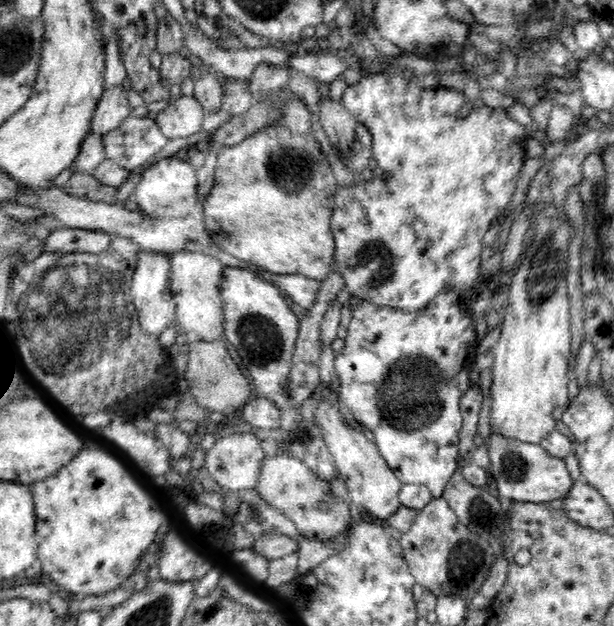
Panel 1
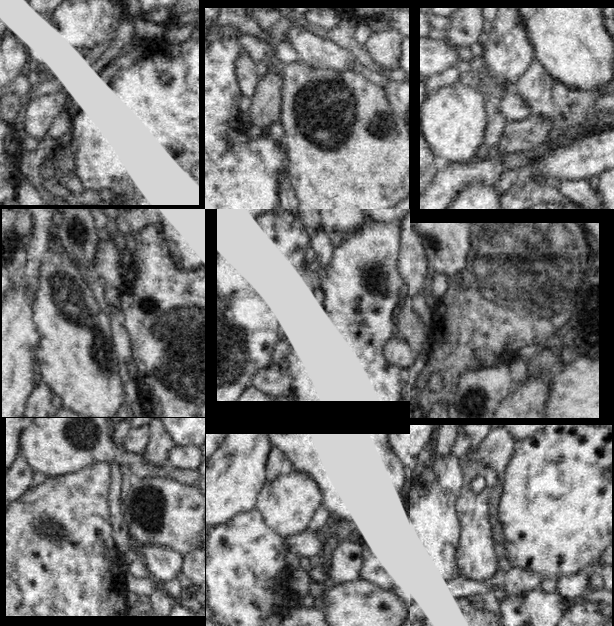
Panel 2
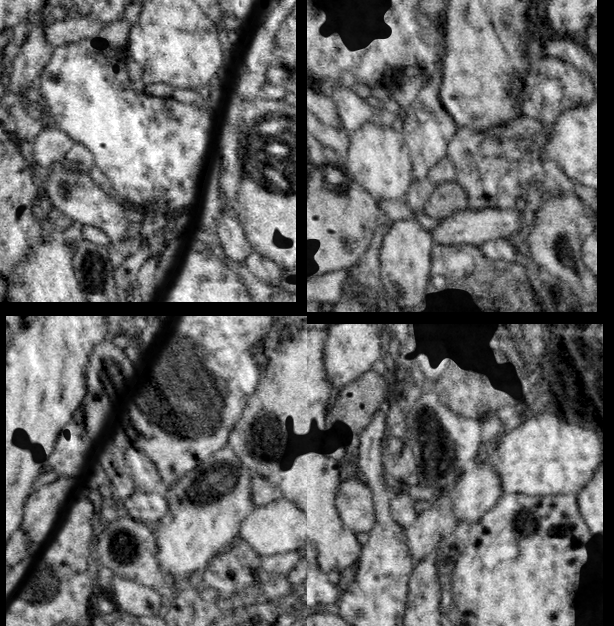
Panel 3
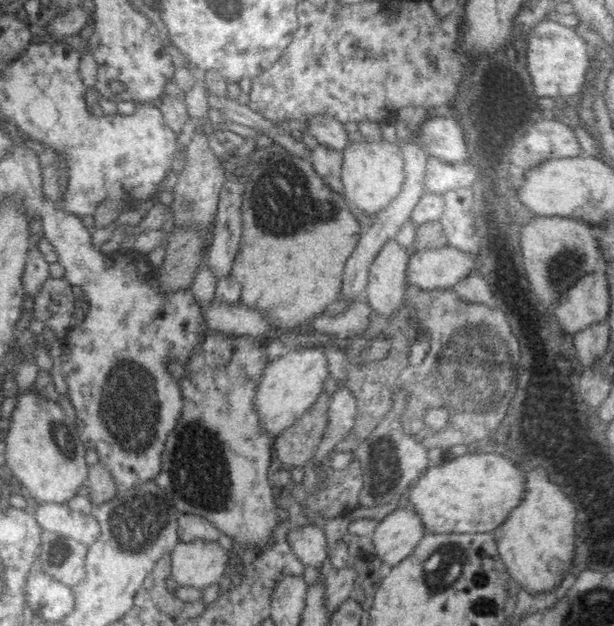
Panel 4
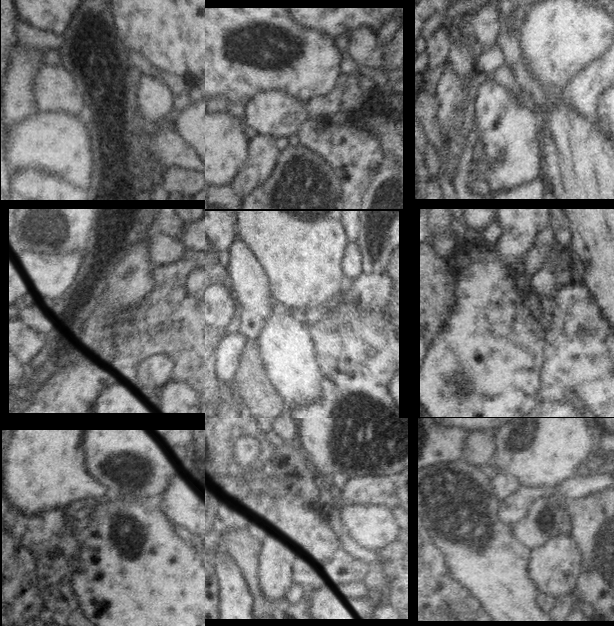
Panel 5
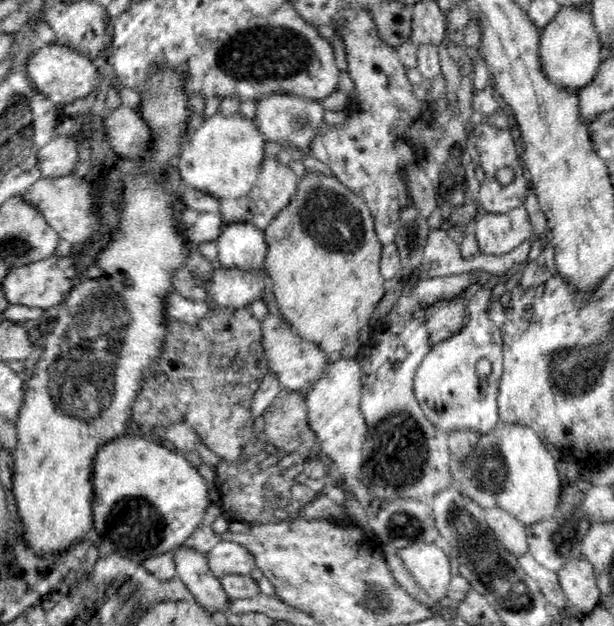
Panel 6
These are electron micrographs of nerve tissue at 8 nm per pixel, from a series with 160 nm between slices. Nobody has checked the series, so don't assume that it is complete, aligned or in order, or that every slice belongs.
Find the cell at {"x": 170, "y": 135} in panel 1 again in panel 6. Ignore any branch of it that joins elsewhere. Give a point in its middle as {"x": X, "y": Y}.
{"x": 290, "y": 121}

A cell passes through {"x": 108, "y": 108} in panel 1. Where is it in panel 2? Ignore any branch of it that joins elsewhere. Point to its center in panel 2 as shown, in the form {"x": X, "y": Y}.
{"x": 506, "y": 53}

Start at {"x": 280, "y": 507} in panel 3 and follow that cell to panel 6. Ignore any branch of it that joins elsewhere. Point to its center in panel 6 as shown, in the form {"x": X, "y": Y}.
{"x": 429, "y": 565}

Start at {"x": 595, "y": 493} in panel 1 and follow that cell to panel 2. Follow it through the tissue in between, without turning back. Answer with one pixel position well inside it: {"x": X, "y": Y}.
{"x": 19, "y": 475}

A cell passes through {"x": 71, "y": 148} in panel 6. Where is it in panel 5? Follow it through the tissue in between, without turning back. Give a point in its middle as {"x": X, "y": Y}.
{"x": 53, "y": 88}

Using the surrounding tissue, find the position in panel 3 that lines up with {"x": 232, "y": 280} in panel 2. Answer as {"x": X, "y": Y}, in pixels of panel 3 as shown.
{"x": 221, "y": 331}

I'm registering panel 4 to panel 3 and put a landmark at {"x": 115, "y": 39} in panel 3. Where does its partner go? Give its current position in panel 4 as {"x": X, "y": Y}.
{"x": 82, "y": 53}

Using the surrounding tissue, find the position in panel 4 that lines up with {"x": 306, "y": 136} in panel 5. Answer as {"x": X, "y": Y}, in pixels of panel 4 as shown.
{"x": 275, "y": 153}

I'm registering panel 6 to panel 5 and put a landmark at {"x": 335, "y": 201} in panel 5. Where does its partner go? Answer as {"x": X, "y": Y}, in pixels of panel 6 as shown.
{"x": 354, "y": 214}

